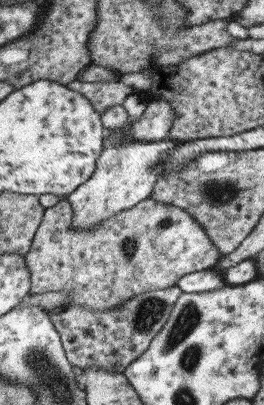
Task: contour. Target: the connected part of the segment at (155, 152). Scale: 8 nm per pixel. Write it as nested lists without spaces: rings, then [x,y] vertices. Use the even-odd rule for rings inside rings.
[[[136,93],[129,94],[123,100],[121,107],[127,115],[126,125],[117,129],[105,130],[102,150],[96,159],[91,177],[66,195],[65,199],[70,203],[71,211],[73,211],[70,221],[72,229],[95,229],[104,219],[131,209],[137,202],[152,195],[151,188],[157,177],[154,169],[164,162],[164,157],[179,142],[168,138],[159,141],[128,139],[128,127],[142,115],[146,104],[144,97]]]

